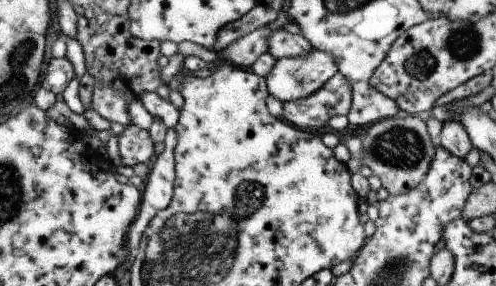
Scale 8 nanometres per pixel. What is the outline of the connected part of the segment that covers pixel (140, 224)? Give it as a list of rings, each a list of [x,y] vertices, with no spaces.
[[[177,128],[168,129],[165,142],[165,151],[156,157],[148,180],[144,183],[142,204],[128,233],[128,248],[132,256],[138,253],[141,240],[151,220],[159,211],[171,205],[174,196]]]

